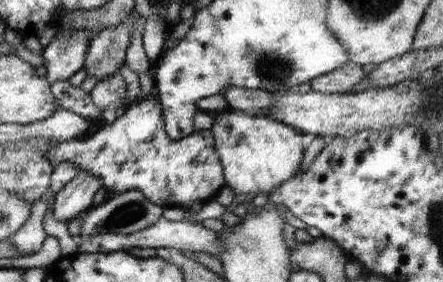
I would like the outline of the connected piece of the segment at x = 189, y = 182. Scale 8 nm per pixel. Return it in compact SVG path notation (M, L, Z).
M157 96L135 100L125 111L119 113L117 119L97 132L79 140L57 142L46 149L46 157L53 166L59 163L75 163L81 172L91 172L101 178L106 189L117 193L141 191L151 203L163 207L191 207L194 201L207 202L215 199L221 188L225 187L223 165L214 151L215 141L210 130L194 131L181 139L173 140L165 131L163 109Z

